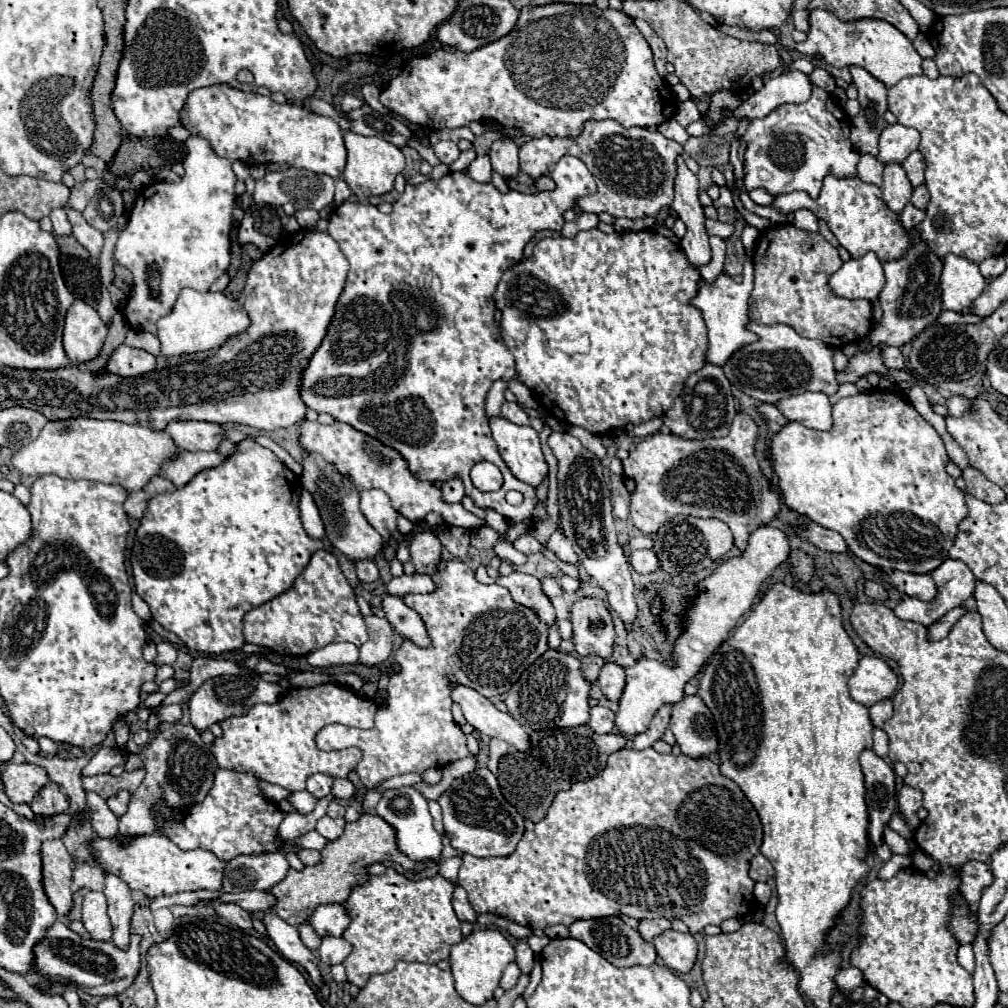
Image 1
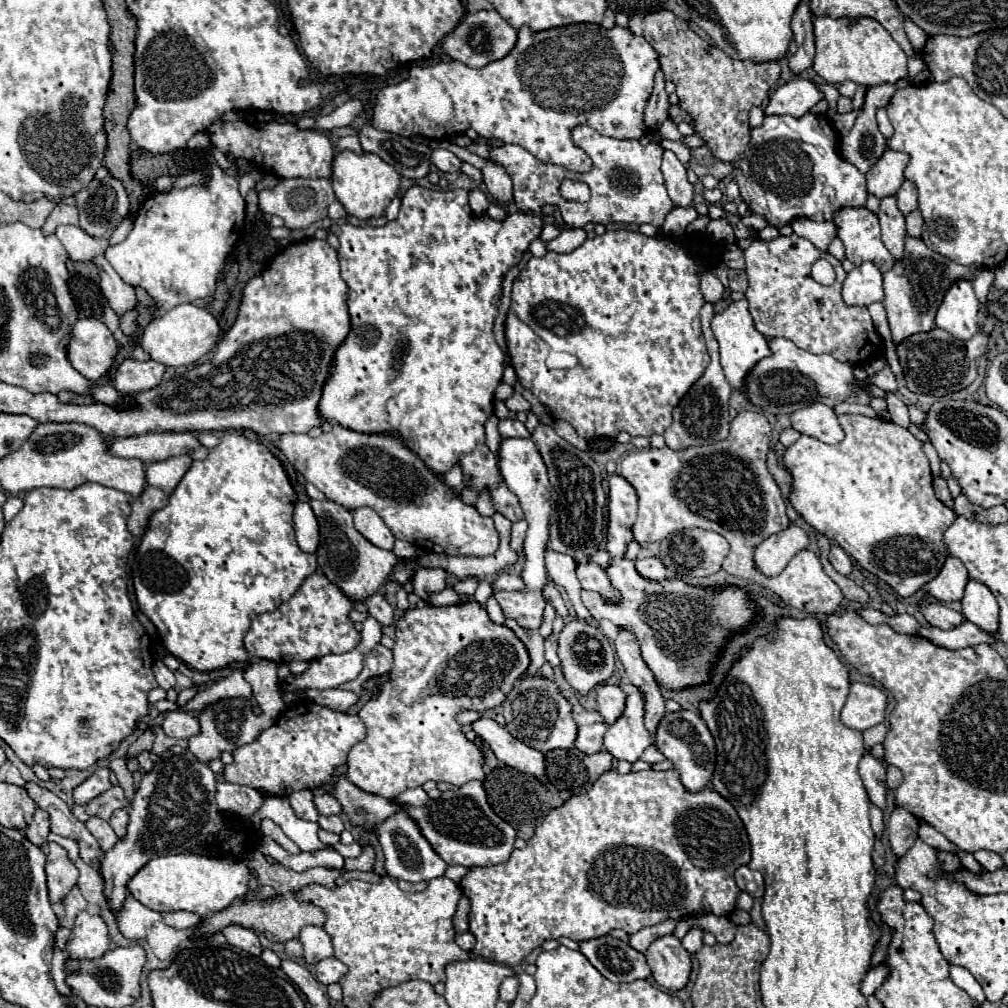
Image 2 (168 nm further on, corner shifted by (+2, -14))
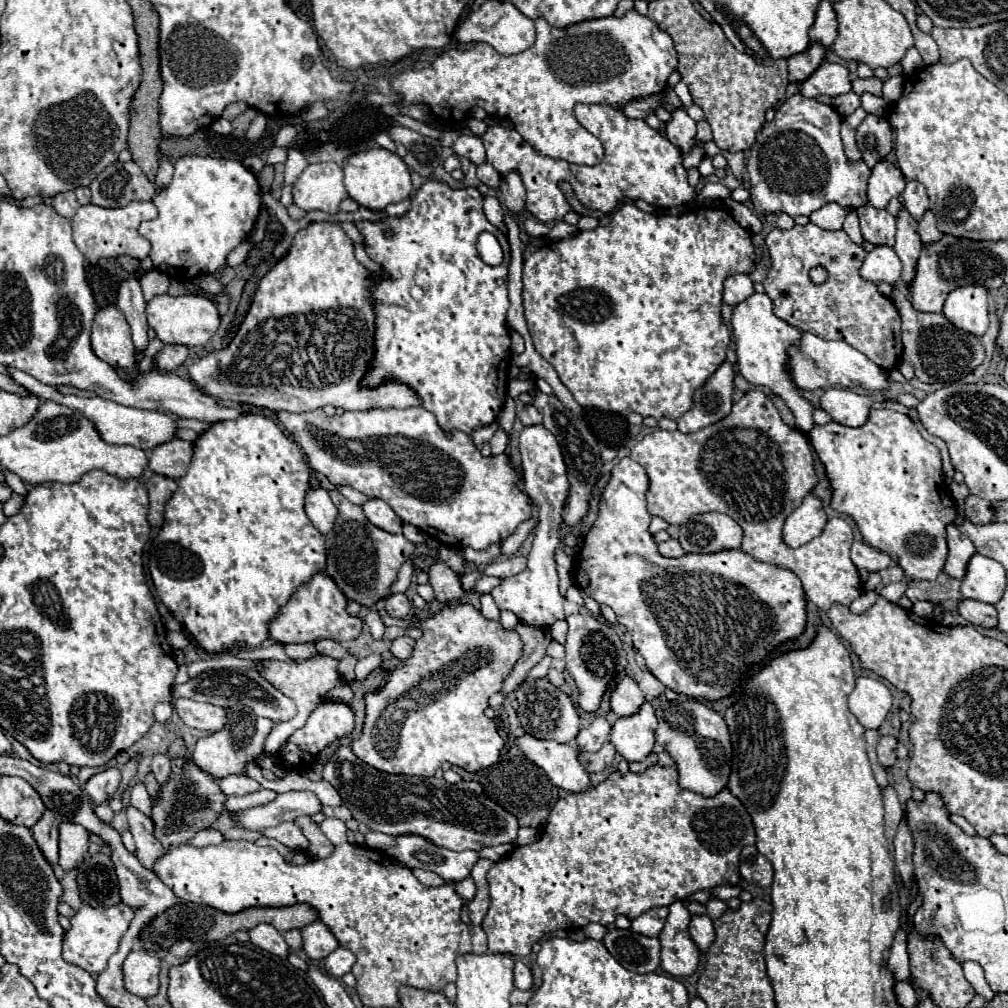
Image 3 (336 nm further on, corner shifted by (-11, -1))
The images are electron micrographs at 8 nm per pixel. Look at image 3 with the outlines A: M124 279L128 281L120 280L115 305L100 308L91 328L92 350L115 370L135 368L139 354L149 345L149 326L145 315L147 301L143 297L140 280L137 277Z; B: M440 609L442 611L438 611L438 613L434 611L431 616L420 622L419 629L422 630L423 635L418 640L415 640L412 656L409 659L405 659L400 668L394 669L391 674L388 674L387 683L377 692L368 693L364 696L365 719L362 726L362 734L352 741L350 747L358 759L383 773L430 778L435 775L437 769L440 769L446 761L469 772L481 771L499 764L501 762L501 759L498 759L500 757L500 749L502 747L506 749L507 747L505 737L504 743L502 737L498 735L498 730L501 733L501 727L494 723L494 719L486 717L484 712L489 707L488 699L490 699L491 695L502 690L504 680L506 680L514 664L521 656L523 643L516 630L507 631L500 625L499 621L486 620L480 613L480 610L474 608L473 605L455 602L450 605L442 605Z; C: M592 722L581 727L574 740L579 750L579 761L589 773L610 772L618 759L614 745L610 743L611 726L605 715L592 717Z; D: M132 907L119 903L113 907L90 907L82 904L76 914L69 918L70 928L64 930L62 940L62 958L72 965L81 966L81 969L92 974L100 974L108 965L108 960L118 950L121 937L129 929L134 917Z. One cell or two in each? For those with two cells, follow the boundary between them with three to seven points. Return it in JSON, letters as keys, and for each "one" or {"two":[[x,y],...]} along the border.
{"A":{"two":[[114,305],[123,314],[130,330],[133,347],[139,353]]},"B":"one","C":{"two":[[608,740],[598,750],[581,750],[579,752]]},"D":"one"}

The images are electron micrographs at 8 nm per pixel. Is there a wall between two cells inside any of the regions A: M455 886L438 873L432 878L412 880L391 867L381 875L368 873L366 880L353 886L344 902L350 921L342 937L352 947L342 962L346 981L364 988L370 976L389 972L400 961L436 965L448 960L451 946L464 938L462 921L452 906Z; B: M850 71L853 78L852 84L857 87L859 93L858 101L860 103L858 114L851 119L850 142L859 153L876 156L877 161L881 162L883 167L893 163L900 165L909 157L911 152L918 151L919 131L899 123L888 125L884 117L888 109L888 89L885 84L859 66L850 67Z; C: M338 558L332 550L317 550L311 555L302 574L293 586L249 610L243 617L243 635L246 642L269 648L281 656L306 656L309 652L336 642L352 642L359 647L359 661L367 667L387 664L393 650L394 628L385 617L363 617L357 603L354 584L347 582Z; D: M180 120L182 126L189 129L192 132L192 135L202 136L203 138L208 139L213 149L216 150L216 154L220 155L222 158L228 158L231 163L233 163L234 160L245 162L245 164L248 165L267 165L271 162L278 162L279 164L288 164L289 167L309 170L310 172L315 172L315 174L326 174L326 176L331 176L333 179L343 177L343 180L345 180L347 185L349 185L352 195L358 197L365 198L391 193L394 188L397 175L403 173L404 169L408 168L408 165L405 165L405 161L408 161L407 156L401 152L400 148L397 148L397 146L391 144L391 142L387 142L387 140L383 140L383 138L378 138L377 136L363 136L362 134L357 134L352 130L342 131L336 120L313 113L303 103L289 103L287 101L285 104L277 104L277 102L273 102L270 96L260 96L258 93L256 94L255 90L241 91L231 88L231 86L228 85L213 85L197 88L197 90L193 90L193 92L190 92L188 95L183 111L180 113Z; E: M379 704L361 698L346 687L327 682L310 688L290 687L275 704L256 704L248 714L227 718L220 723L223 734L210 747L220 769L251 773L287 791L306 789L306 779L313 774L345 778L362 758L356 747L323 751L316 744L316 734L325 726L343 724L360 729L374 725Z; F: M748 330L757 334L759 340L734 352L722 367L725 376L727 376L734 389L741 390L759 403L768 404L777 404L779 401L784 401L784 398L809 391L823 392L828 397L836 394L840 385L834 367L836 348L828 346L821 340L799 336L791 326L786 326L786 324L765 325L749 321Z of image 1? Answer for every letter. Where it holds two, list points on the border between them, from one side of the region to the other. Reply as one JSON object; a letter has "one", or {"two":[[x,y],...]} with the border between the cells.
{"A":"one","B":{"two":[[888,125],[879,135],[876,155]]},"C":{"two":[[364,617],[363,621],[367,629],[367,637],[360,647]]},"D":{"two":[[344,131],[343,143],[346,157],[342,176]]},"E":"one","F":"one"}

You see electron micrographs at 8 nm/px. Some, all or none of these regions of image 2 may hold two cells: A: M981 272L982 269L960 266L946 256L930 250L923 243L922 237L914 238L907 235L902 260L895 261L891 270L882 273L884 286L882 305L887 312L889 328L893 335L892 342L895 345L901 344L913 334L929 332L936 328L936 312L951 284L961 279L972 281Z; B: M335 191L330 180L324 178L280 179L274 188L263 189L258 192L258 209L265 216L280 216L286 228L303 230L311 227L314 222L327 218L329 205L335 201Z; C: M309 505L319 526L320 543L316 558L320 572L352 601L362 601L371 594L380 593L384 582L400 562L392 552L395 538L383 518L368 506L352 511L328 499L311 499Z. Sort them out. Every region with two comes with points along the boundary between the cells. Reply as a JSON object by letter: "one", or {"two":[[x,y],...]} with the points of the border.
{"A":"one","B":"one","C":{"two":[[352,511],[354,527],[374,545],[391,551]]}}

